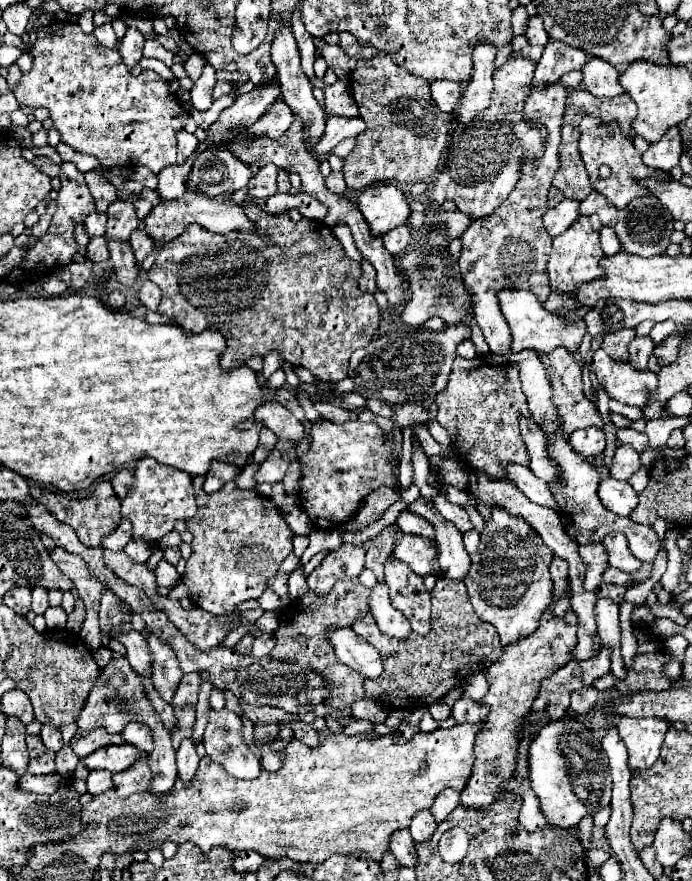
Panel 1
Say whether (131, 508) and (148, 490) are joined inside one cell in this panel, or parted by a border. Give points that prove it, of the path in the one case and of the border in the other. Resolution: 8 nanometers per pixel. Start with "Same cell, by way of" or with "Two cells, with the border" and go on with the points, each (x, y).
Same cell, by way of (136, 496)

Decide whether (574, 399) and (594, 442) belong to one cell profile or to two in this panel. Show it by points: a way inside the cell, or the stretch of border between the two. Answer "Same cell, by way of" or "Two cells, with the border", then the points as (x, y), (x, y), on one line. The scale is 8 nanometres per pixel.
Two cells, with the border (567, 437), (569, 437), (569, 435), (572, 434), (574, 430), (589, 428), (590, 426), (601, 428), (604, 431)

